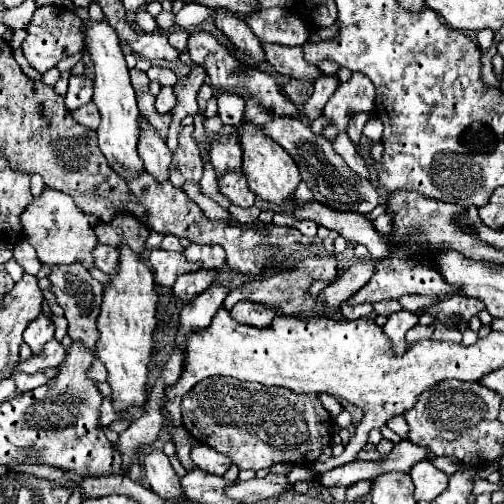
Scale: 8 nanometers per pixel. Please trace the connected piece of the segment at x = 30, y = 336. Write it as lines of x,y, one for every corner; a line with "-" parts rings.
48,315
36,317
24,331
24,341
30,345
34,355
40,355
40,347
44,347
44,343
48,343
48,339
52,337
54,337
54,325

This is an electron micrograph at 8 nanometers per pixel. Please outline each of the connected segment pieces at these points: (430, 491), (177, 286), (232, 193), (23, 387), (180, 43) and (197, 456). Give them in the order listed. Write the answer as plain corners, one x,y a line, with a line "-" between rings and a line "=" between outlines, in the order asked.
430,461
416,463
410,471
410,477
418,487
418,501
420,499
434,501
448,487
448,479
450,479
450,475
436,469
=
198,269
194,273
184,273
176,279
172,291
178,299
182,299
184,303
188,303
190,299
194,299
196,295
200,295
202,291
206,291
212,283
216,281
216,271
208,271
208,269
=
226,173
224,177
220,177
220,191
238,207
252,207
254,205
254,193
248,189
246,185
246,177
234,175
234,173
=
20,371
14,373
14,383
16,383
16,387
18,387
22,393
32,391
34,387
44,385
46,381
48,381
48,377
46,377
44,373
36,373
36,375
24,375
24,373
20,373
=
178,29
178,31
172,31
168,35
168,41
172,47
176,47
180,53
186,49
186,39
188,39
188,33
184,29
=
200,445
200,447
194,447
192,453
190,453
194,465
198,465
202,471
208,471
212,475
224,475
226,469
230,467
230,459
218,451
214,451
212,447
208,445

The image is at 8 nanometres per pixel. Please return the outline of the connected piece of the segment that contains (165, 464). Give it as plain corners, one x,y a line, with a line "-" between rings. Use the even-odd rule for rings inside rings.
162,449
146,453
142,465
144,465
146,481
150,483
152,491
156,491
164,499
174,499
174,501
184,497
180,491
180,479

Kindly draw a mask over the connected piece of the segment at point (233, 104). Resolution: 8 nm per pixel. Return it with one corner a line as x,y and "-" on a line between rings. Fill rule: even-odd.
232,93
218,95
218,115
226,125
238,125
244,117
244,99

